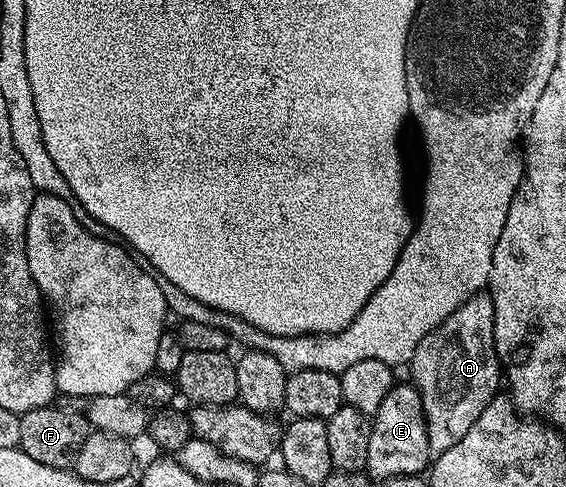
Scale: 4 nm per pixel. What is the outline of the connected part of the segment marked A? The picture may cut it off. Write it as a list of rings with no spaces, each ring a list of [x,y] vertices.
[[[490,291],[474,292],[441,326],[421,338],[409,361],[410,379],[421,394],[432,457],[461,442],[469,426],[481,418],[481,410],[500,391],[501,365],[493,338],[494,317]]]

